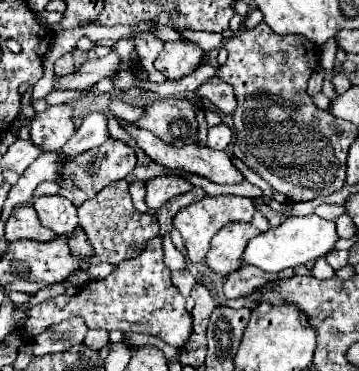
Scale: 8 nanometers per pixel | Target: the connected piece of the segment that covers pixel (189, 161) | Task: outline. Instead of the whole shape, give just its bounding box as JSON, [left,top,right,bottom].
[124,121,244,185]

